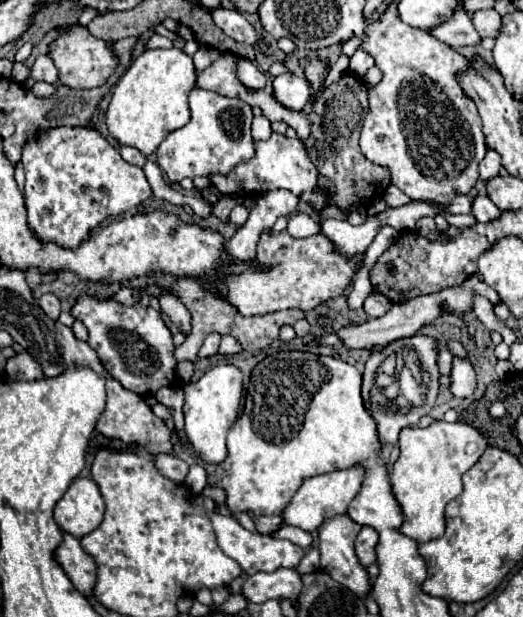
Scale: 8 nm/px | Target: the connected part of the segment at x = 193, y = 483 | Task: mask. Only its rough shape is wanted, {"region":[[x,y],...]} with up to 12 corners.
{"region":[[200,464],[192,466],[184,484],[200,494],[208,484],[208,474]]}

